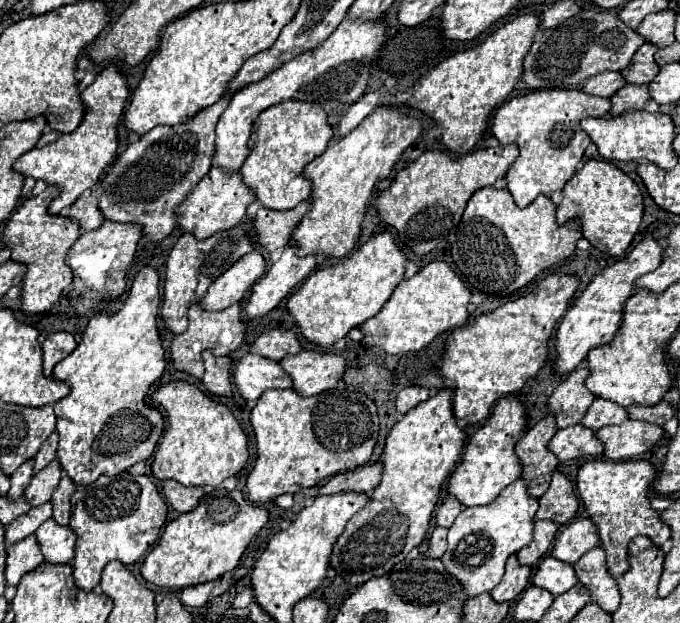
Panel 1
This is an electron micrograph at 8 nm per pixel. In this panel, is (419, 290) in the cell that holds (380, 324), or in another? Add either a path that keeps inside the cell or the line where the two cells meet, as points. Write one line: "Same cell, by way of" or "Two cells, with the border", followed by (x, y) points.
Same cell, by way of (411, 301)

